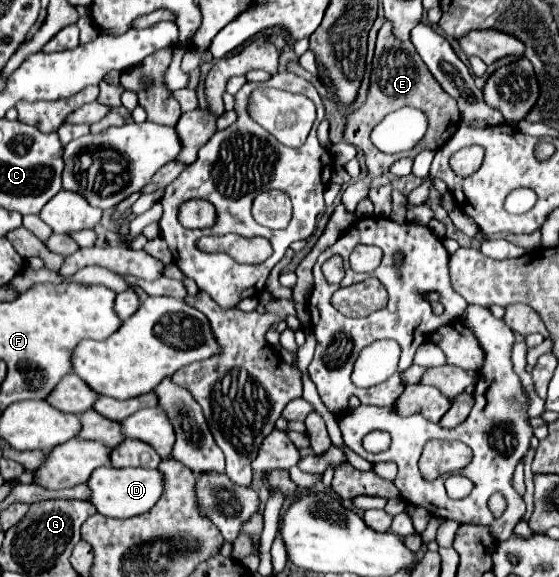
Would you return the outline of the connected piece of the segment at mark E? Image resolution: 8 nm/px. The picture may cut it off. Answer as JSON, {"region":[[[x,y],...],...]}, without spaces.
{"region":[[[385,22],[377,34],[377,48],[375,48],[375,56],[373,56],[373,72],[371,72],[371,88],[369,88],[369,98],[367,102],[349,116],[347,120],[347,128],[345,128],[345,140],[357,148],[363,150],[365,158],[367,158],[367,176],[353,182],[341,196],[341,202],[347,204],[347,208],[351,212],[355,212],[357,204],[367,198],[369,192],[369,184],[375,176],[379,176],[381,172],[387,172],[389,166],[395,160],[385,160],[385,156],[381,156],[381,152],[373,146],[371,142],[371,130],[389,114],[399,110],[401,106],[415,106],[421,108],[427,116],[429,116],[429,134],[423,136],[423,140],[407,154],[413,158],[415,152],[419,150],[439,150],[459,128],[461,116],[455,104],[455,98],[447,96],[447,92],[443,92],[443,88],[439,86],[439,82],[433,80],[431,72],[427,70],[427,66],[423,64],[423,60],[419,60],[419,54],[415,50],[415,46],[411,42],[401,42],[399,38],[393,36],[391,32],[391,24]]]}

